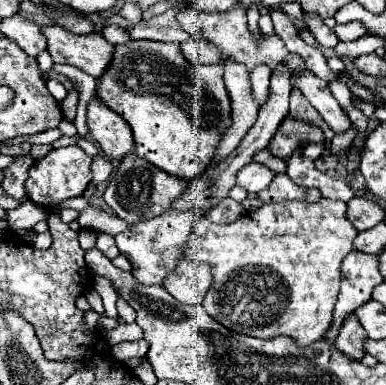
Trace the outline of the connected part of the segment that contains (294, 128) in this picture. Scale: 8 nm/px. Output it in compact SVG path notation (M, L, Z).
M287 115L283 119L283 123L279 125L279 129L275 131L273 139L269 141L267 149L275 157L289 161L289 157L295 153L295 149L305 141L307 143L323 143L325 141L323 129L313 125L313 123L307 123L307 121L301 121L301 119Z

